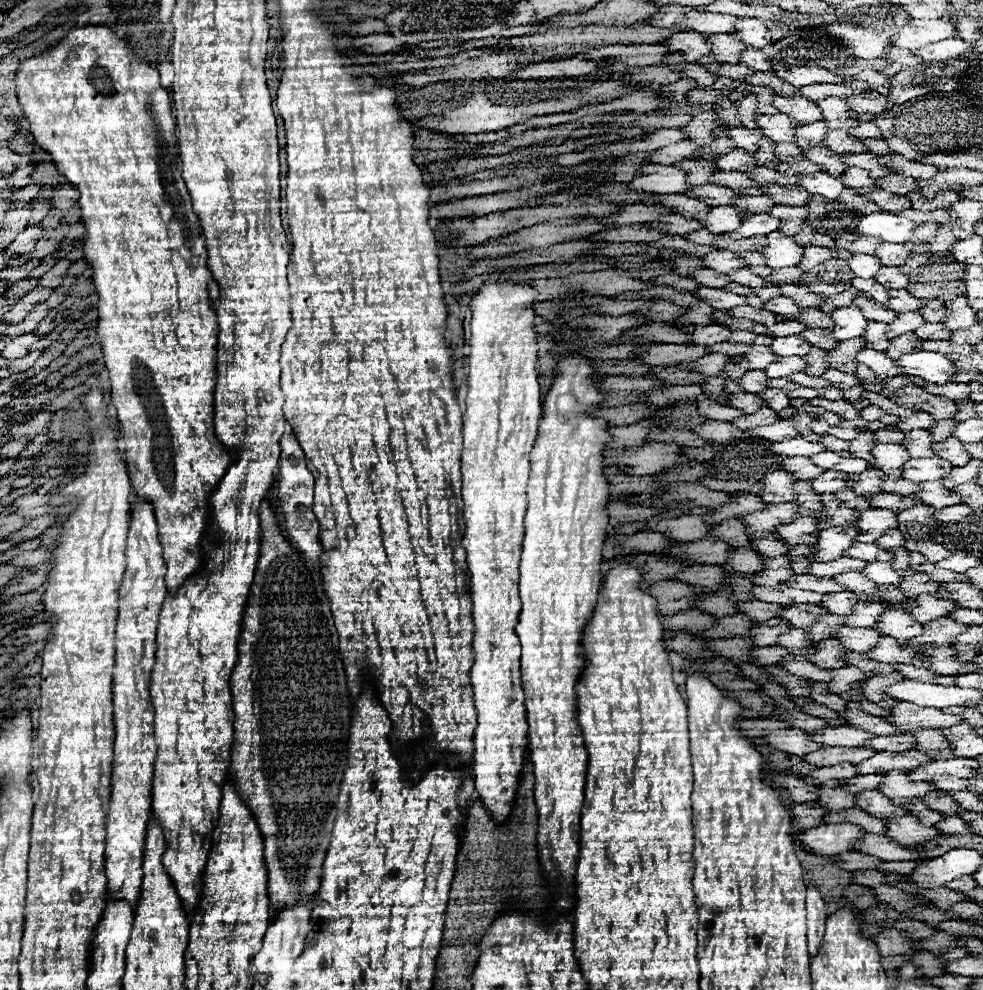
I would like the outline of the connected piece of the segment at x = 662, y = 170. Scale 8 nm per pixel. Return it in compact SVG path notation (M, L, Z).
M648 163L642 167L642 175L632 181L634 189L650 191L650 193L686 193L692 189L688 183L688 173L676 165L660 165Z

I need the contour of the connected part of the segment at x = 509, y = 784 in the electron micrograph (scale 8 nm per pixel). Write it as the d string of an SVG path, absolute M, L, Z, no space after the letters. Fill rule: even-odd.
M510 279L484 281L478 293L470 301L470 355L468 355L468 395L466 413L463 415L462 449L462 515L466 531L462 547L468 557L470 571L470 597L472 597L472 619L474 619L474 665L470 669L470 681L474 689L474 707L478 711L478 725L474 731L474 755L472 775L476 791L494 819L504 821L512 809L512 801L518 787L518 775L524 763L524 751L528 745L526 733L526 707L524 691L520 683L520 641L516 635L518 615L522 611L518 595L518 563L524 539L524 513L526 513L526 481L530 473L528 453L534 445L538 421L542 415L540 407L540 383L538 383L538 333L534 331L534 303L538 291L526 283L514 283Z

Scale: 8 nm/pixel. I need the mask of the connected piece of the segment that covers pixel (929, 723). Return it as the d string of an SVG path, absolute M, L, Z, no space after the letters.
M898 703L892 711L894 713L888 719L896 723L904 733L914 731L918 727L952 727L964 721L960 715L946 713L944 709L916 707L914 703Z

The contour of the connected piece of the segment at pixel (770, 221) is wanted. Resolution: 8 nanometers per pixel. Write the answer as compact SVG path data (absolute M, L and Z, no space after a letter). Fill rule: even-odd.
M760 213L760 215L746 215L742 221L742 227L738 231L732 231L730 235L734 239L740 237L754 237L754 235L768 235L772 231L776 231L780 227L780 219L768 215L768 213Z

